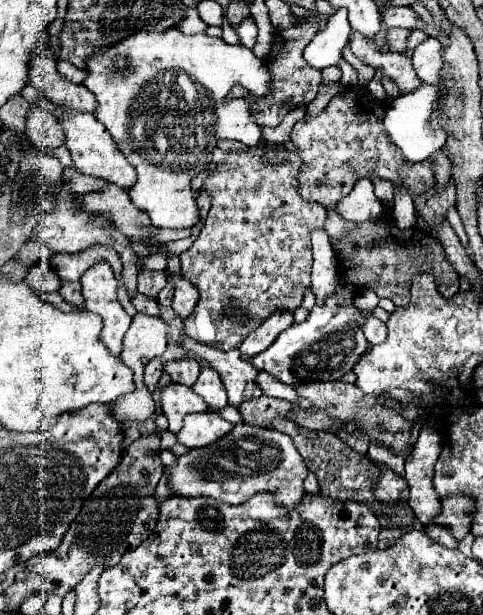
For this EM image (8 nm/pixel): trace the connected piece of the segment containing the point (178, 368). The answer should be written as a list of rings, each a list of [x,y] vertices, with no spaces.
[[[174,359],[166,363],[164,371],[170,375],[174,383],[182,383],[186,387],[192,387],[192,383],[198,379],[200,363],[194,363],[194,359]]]

